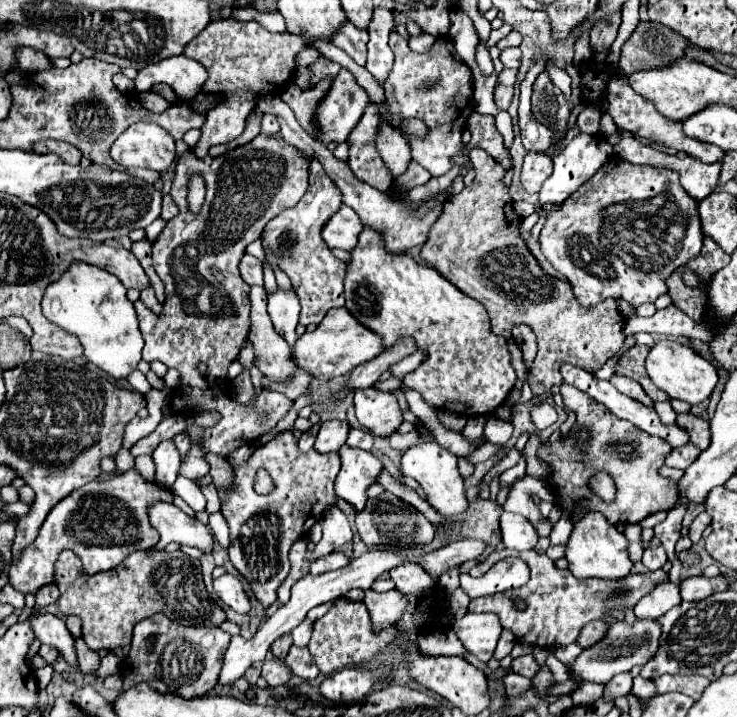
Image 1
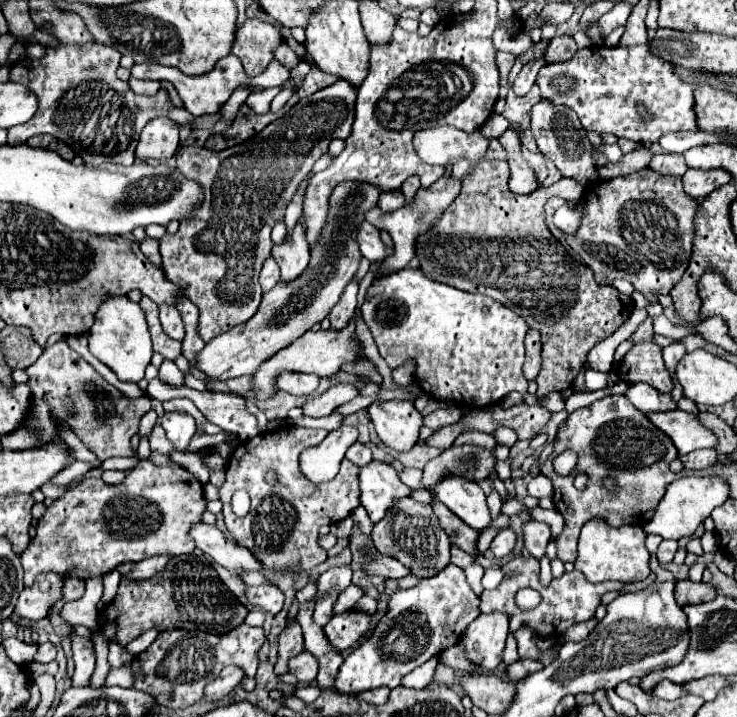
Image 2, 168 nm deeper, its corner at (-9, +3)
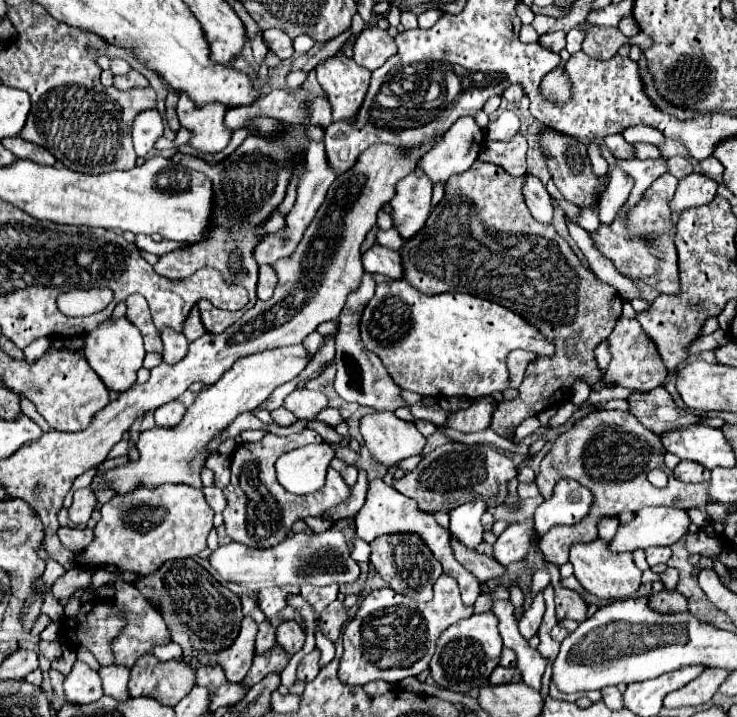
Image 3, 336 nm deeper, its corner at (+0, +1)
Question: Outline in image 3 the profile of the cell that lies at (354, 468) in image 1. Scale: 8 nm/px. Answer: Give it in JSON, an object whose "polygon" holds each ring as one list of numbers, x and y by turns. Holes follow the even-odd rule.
{"polygon":[[375,479,369,483,369,491,367,491,367,499,365,505,359,509,357,517,355,517,355,525,357,525,357,535,371,543,373,539,381,537,381,535,393,535,393,533,413,533,419,539,423,539,423,543,431,549,431,553,435,555,435,559,443,565,443,573,451,575,457,579,459,589,461,589,461,597,465,605,473,605,477,595,479,595,479,581,473,573,469,573,455,557,453,557,453,549,449,545,449,531,443,529,433,515,427,515,423,511,417,509,417,503,405,495,399,495,399,491,395,491,391,485,385,485,381,479]]}

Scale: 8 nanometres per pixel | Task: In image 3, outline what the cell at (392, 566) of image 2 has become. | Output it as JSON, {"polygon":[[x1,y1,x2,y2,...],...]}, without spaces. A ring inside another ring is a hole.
{"polygon":[[331,527,321,533,295,533,277,547,253,549,241,543,229,543,211,553,211,565,217,573,231,583,241,585,245,591,253,593,265,587,281,585,331,585,331,583,353,583,359,579,359,565,351,559,351,549,343,531]]}

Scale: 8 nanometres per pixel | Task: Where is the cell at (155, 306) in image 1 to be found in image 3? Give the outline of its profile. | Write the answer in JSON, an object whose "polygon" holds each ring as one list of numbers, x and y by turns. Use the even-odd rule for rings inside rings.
{"polygon":[[165,329,161,339,163,339,163,363,173,365,187,355,189,341,185,339,183,333,175,333,171,329]]}

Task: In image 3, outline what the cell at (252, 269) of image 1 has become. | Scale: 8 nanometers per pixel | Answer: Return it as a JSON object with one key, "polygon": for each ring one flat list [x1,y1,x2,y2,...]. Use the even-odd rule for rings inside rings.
{"polygon":[[261,265,259,267,259,283,257,283,257,297,267,301,273,297,273,291,277,287,277,275,271,265]]}

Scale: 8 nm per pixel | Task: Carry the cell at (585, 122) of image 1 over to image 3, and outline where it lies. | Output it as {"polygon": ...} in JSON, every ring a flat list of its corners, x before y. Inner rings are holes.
{"polygon":[[621,134,605,137,605,145,610,152,618,158,634,159,634,147,625,141]]}

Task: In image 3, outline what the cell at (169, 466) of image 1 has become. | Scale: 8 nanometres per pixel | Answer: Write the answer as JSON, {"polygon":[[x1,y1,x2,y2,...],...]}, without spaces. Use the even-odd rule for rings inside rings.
{"polygon":[[169,401,155,411,155,423,161,427,175,427,185,413,185,405,179,401]]}

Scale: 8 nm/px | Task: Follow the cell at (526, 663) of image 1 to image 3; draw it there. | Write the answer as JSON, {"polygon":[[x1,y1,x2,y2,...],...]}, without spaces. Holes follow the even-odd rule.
{"polygon":[[497,667,497,669,491,673,491,679,489,679,491,685,517,683,517,681,521,681,521,673,519,673,517,667,511,667,511,669,507,669,507,667]]}

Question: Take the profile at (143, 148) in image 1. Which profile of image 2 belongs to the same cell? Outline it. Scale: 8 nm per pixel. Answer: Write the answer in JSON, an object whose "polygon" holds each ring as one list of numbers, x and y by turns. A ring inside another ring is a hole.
{"polygon":[[168,117,148,121,136,145,136,161,168,161,178,151,178,125]]}

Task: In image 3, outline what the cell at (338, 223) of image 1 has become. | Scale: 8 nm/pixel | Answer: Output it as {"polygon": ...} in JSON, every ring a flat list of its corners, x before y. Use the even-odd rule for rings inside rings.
{"polygon":[[373,245,365,255,363,255,363,267,367,273,379,273,389,279,403,279,403,267,401,267,401,253]]}

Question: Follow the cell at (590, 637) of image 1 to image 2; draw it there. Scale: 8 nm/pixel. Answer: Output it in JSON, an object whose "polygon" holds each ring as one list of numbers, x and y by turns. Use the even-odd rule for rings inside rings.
{"polygon":[[592,619,592,621,586,621,586,623,574,625,574,627,570,627,570,629,562,635,560,641,584,641,584,639,592,633,592,629,594,629,596,625,598,625,598,619]]}

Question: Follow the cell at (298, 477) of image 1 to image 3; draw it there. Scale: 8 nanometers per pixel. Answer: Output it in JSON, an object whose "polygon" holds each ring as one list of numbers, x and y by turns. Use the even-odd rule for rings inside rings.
{"polygon":[[303,429,297,435,289,435,289,437,267,435,257,443,241,443,237,447,237,451,231,457,231,483,223,489,227,499,227,507,223,511,225,529,233,541,257,549,273,547,287,537,291,525,297,519,319,517,325,509,335,507,349,497,349,487,345,485,341,475,331,467,327,470,325,485,311,495,293,495,277,483,273,465,285,451,303,447,307,443,321,443,321,441,323,439,317,431]]}

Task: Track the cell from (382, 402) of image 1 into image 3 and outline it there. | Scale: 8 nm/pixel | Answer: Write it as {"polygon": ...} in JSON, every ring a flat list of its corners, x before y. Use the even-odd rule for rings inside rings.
{"polygon":[[389,411,365,415,361,419,361,435,371,455,385,467,421,453,427,441,413,423,401,421]]}

